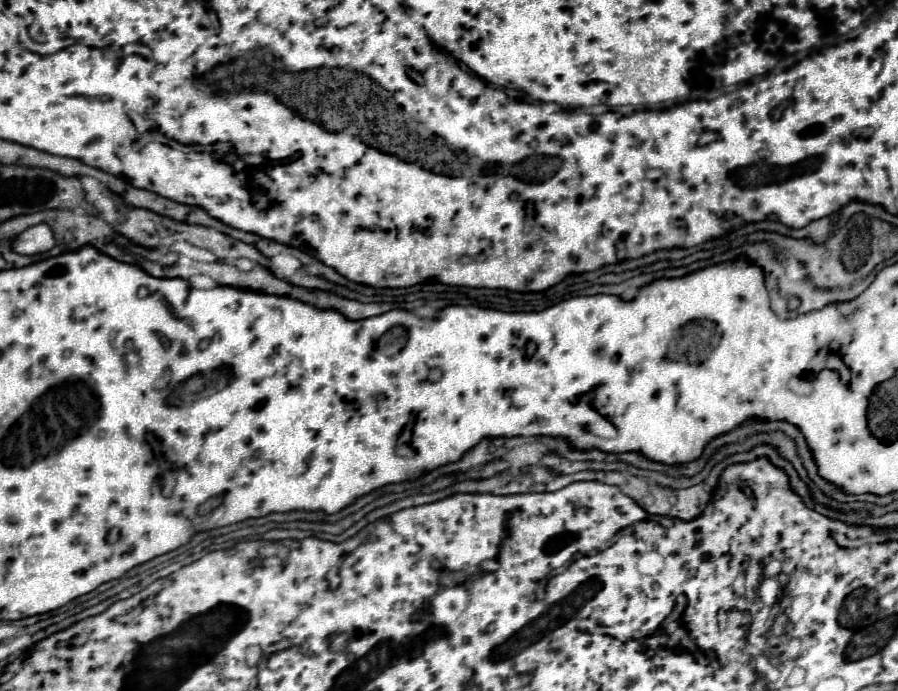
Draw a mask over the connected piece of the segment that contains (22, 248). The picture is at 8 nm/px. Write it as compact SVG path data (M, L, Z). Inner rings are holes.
M37 224L29 230L25 230L15 242L13 250L19 254L43 254L55 246L53 232L45 224Z

